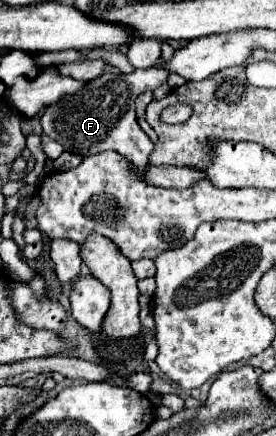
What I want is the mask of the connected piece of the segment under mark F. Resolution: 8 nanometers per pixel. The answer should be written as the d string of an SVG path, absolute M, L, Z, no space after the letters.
M136 69L128 75L124 73L104 73L102 77L88 81L82 93L74 93L74 97L66 97L66 101L58 101L58 105L50 105L40 117L42 129L48 137L62 143L66 151L80 153L82 157L100 153L100 151L118 151L126 159L130 159L138 169L146 171L150 167L148 157L154 149L154 143L146 137L146 133L136 123L134 101L140 93L158 89L168 79L166 69Z

